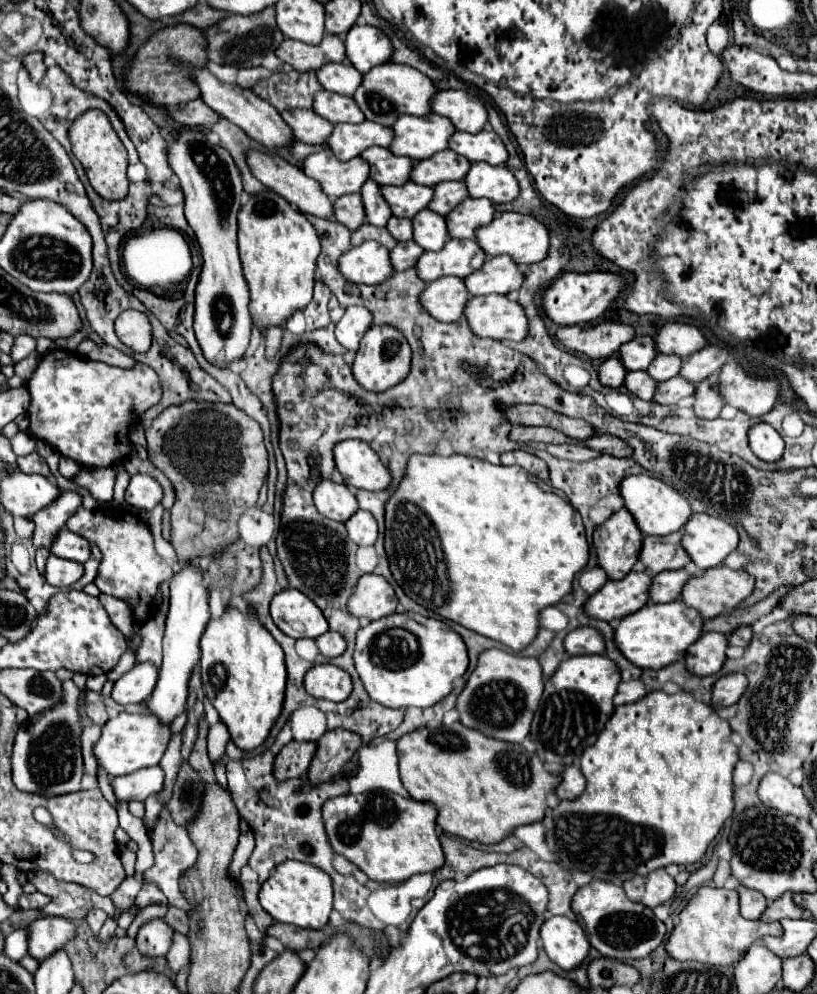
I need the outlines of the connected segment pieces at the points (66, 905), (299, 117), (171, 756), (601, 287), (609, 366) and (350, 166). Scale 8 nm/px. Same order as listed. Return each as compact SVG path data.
M45 872L29 874L29 880L37 886L39 892L51 896L51 902L41 908L41 916L63 916L69 920L77 920L85 918L85 914L93 908L101 908L107 914L113 914L115 906L111 898L93 894L93 890L77 886L75 882L61 882Z
M285 110L281 116L293 128L295 138L305 144L325 144L325 138L333 132L333 124L325 122L325 118L313 114L311 110Z
M175 734L175 736L171 736L169 746L167 746L167 750L165 750L165 754L163 754L163 760L161 760L161 764L159 764L159 766L165 770L165 792L161 794L161 800L163 800L163 802L169 800L169 796L171 796L171 786L173 786L173 782L175 782L175 778L177 778L177 770L179 770L179 762L181 762L181 752L179 752L179 748L181 748L181 736Z
M565 272L559 278L553 280L553 284L545 290L543 294L543 308L545 314L557 322L559 326L573 326L573 324L585 324L593 322L599 316L607 312L607 308L615 302L615 298L623 292L627 286L627 280L623 274L613 274L613 272Z
M607 358L601 364L601 368L599 368L599 380L601 380L601 384L611 386L611 388L623 386L625 374L627 374L627 370L625 370L625 366L621 366L619 358Z
M325 148L303 162L303 172L317 180L329 198L339 198L361 190L369 178L369 164L365 164L361 156L341 162L329 148Z

